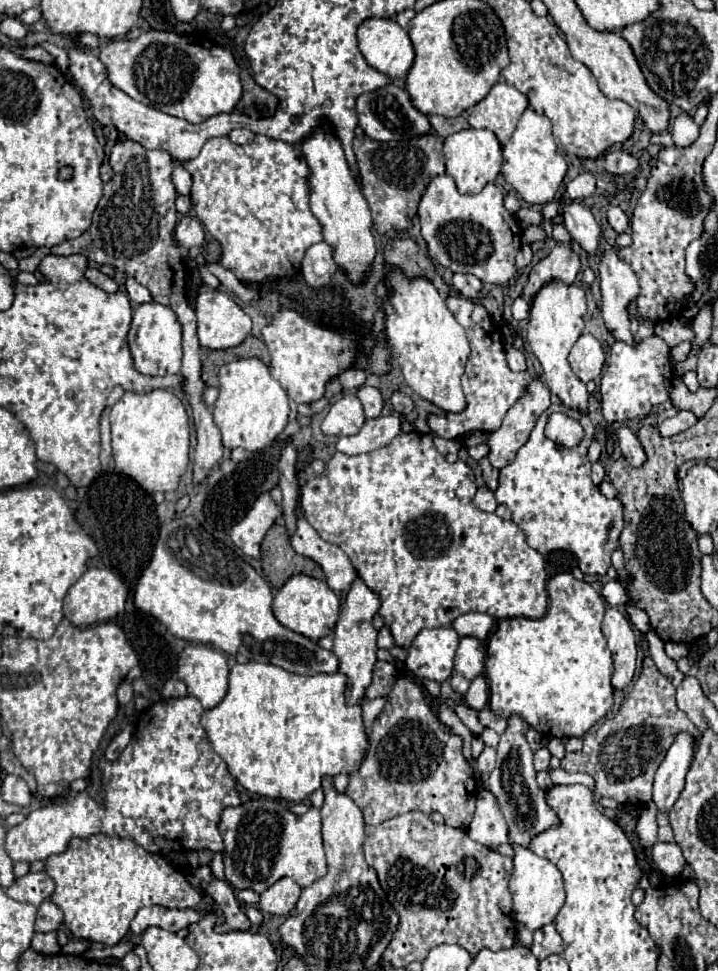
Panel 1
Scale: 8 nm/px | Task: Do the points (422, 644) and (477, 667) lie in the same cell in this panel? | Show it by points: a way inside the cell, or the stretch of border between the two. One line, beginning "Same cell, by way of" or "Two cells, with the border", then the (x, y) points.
Two cells, with the border (454, 672), (454, 658), (459, 646), (460, 638)

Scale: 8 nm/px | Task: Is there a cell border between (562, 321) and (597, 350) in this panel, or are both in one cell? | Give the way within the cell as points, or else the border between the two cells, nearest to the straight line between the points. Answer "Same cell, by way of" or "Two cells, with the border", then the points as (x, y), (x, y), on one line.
Two cells, with the border (584, 332), (581, 333), (577, 342), (573, 345), (568, 360), (573, 373), (586, 384)

